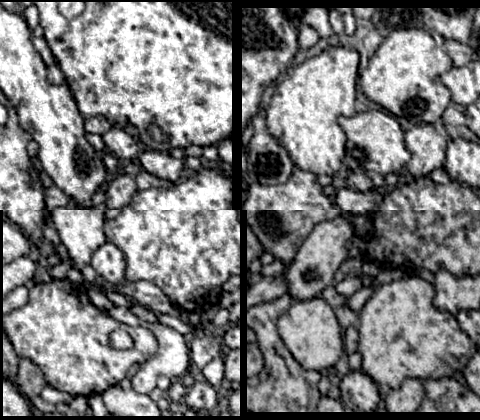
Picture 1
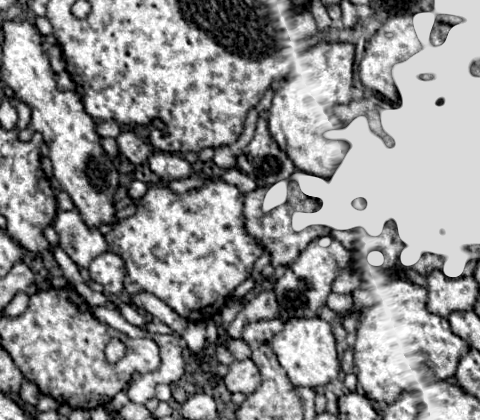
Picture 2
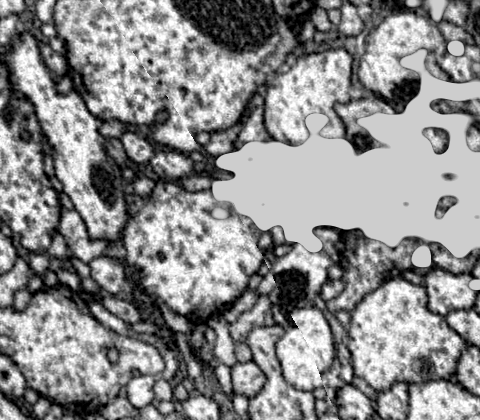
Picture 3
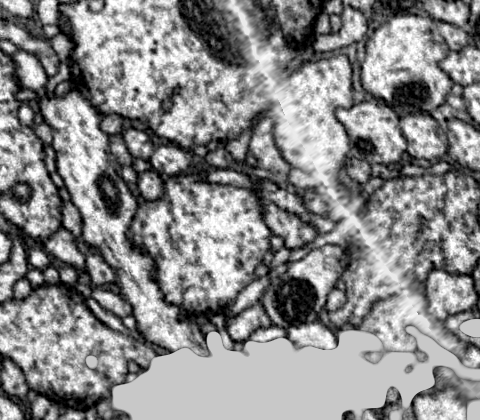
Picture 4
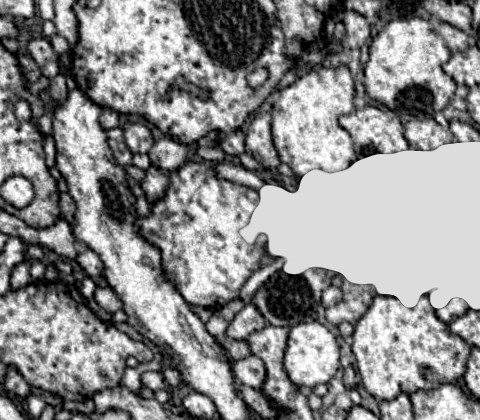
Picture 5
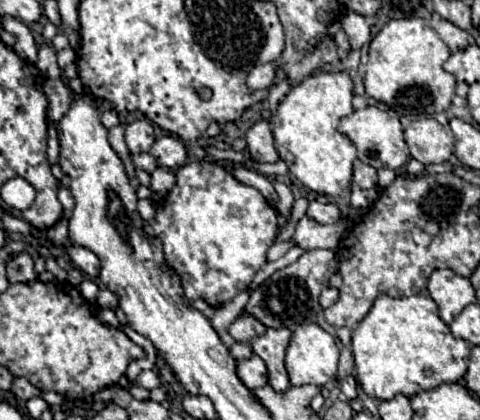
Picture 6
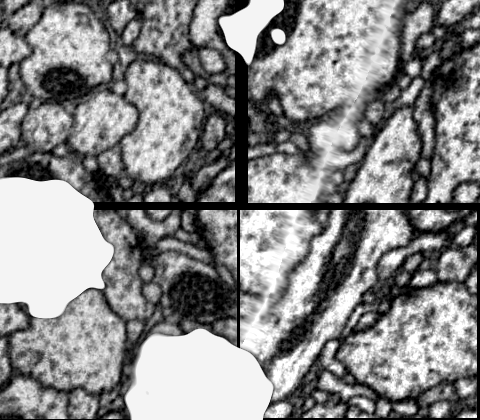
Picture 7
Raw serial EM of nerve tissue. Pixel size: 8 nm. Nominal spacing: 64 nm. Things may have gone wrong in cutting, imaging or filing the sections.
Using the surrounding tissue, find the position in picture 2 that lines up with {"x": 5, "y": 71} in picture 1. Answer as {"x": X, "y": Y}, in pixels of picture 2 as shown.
{"x": 15, "y": 75}

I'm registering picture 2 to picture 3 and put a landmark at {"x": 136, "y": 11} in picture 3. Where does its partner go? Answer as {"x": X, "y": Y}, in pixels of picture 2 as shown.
{"x": 141, "y": 24}

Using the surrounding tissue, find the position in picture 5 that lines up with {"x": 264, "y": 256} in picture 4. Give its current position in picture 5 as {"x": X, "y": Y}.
{"x": 261, "y": 252}

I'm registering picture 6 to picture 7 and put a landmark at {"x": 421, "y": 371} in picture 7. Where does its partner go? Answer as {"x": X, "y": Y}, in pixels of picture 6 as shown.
{"x": 52, "y": 368}

